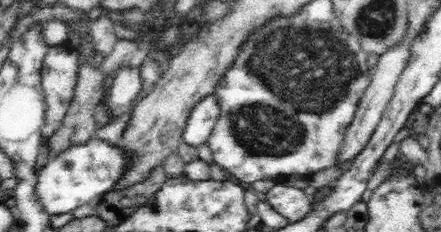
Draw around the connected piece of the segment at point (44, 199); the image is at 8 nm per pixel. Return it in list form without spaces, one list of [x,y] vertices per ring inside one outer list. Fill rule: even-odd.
[[[92,137],[90,142],[82,146],[68,148],[58,156],[49,158],[36,174],[35,200],[45,214],[68,214],[84,204],[93,204],[96,198],[112,190],[124,167],[125,158],[121,152],[121,144],[112,145],[106,140]]]

